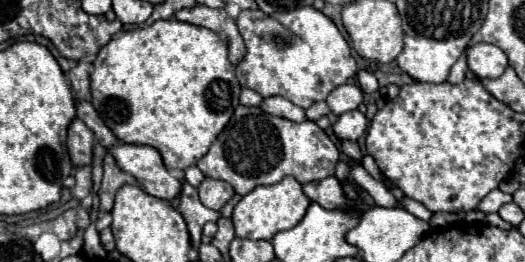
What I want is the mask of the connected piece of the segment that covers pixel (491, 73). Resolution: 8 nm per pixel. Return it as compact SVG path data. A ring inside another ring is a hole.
M476 44L468 50L468 66L478 78L500 78L508 68L508 56L494 44Z

